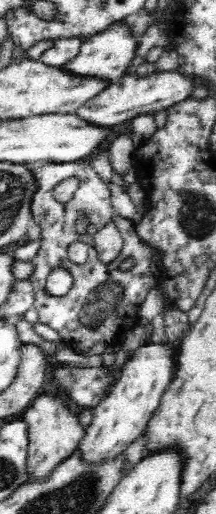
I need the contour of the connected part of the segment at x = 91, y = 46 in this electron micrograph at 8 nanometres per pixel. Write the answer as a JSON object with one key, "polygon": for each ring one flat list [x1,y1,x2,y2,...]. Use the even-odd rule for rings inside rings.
{"polygon":[[129,19,112,23,107,29,83,40,79,55,61,65,65,72,75,76,97,78,99,80,117,81,127,75,127,68,133,60,139,41,129,30]]}

